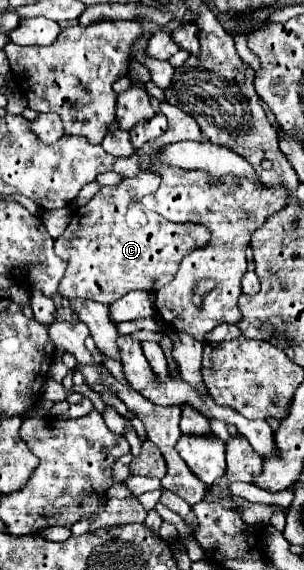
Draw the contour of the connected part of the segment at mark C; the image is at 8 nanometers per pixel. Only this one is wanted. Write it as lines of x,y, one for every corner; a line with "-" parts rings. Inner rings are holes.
139,173
137,177
123,179
117,185
101,187
87,205
75,209
71,223
67,225
63,235
55,241
55,253
67,261
65,275
59,283
59,293
63,299
83,297
83,299
91,299
91,301
109,305
109,303
121,299
129,291
143,289
143,291
155,293
173,279
173,275
179,267
179,261
187,253
207,247
207,243
211,241
211,233
209,233
209,229
205,229
205,225
171,223
171,221
159,217
157,213
145,211
145,207
141,205
141,197
147,193
153,193
157,187
159,187
157,173

